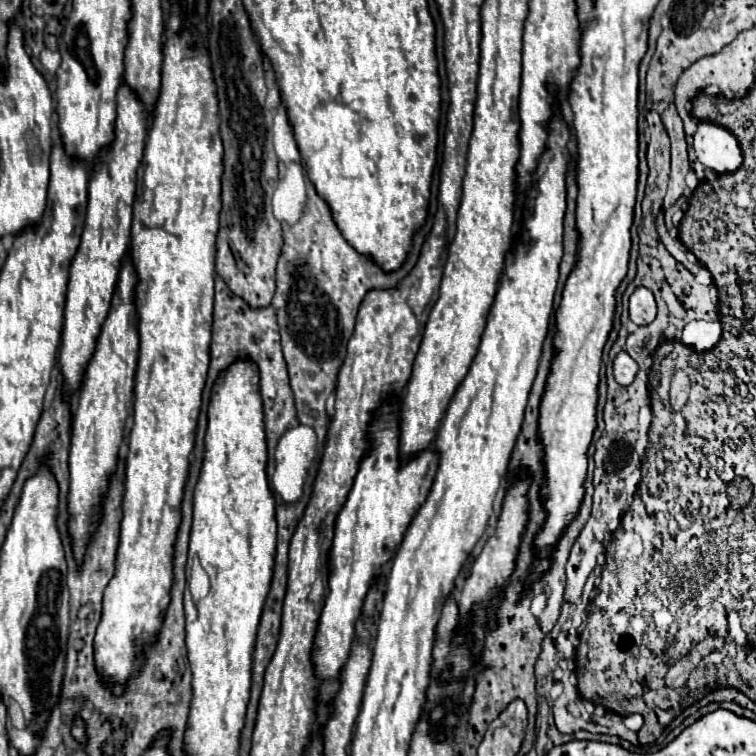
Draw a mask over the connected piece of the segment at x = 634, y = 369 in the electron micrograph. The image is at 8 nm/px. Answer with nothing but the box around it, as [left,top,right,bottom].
[614,351,638,385]

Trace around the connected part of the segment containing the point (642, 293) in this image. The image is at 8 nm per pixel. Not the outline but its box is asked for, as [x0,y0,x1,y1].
[630,287,656,325]

